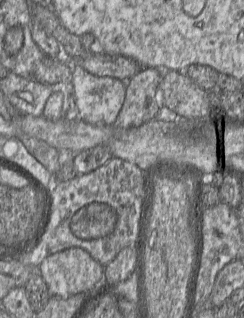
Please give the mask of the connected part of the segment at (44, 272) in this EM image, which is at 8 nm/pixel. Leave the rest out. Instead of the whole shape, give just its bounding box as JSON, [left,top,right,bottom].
[37,247,104,298]

